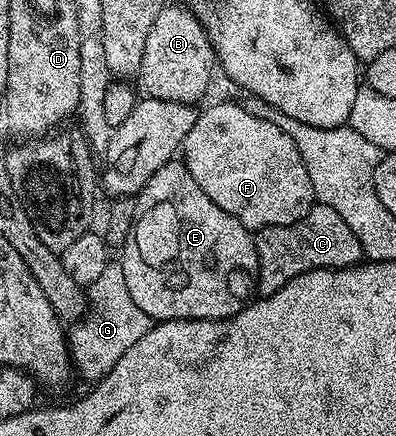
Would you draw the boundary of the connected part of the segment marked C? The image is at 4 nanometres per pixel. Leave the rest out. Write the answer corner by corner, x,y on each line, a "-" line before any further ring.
320,203
312,205
304,217
297,219
297,223
265,227
254,234
254,239
259,260
259,297
281,291
289,279
297,279
297,275
302,273
318,269
349,269
364,260
361,243
353,235
352,228
333,207

